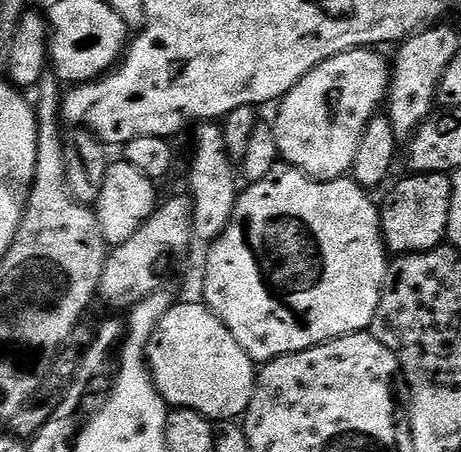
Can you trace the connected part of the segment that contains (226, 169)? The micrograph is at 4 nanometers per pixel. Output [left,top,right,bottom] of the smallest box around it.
[187,122,241,246]

